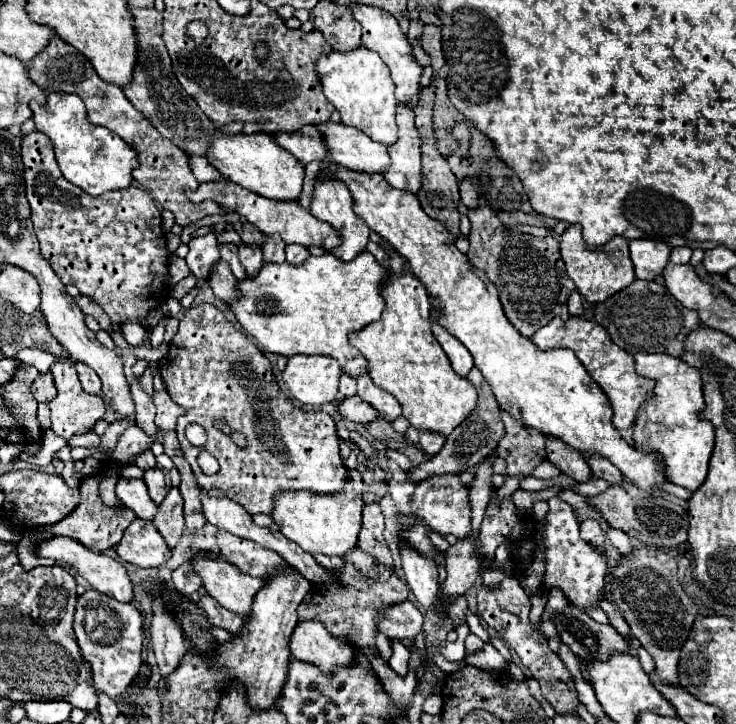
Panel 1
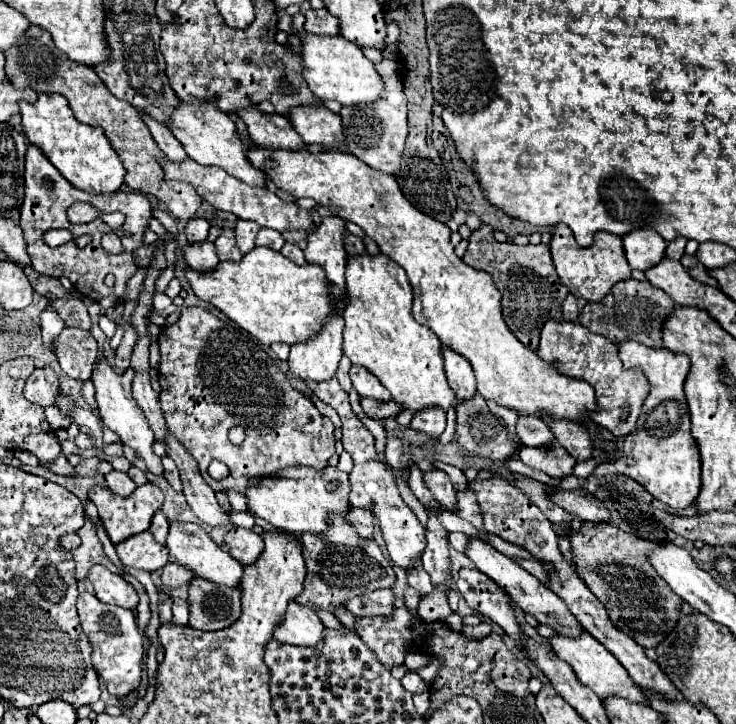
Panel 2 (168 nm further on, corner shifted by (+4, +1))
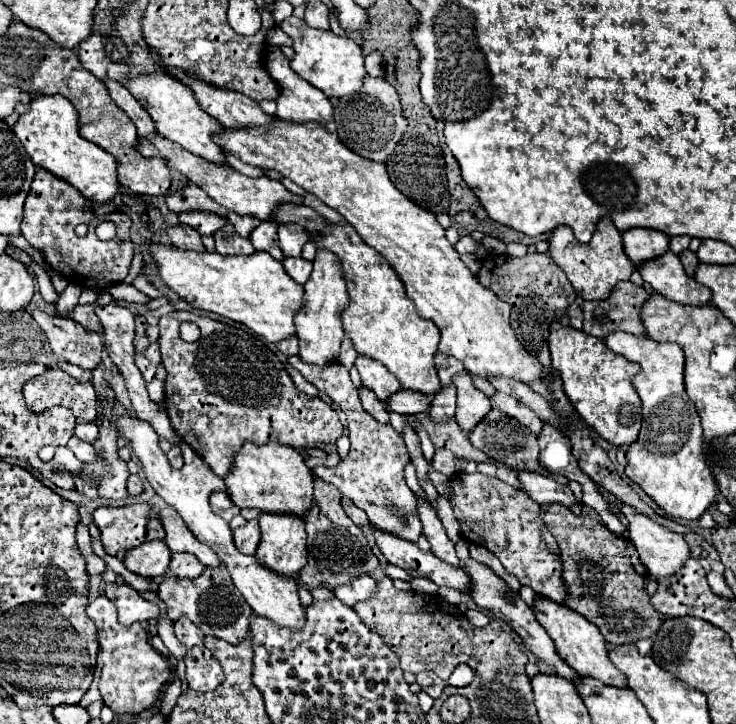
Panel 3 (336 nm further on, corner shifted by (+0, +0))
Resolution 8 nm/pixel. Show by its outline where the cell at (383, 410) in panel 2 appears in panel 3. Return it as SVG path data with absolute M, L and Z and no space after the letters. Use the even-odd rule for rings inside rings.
M398 390L396 394L392 394L392 398L386 400L386 404L390 406L392 412L398 412L402 416L420 414L420 412L426 414L428 406L430 406L430 396L418 394L412 390Z

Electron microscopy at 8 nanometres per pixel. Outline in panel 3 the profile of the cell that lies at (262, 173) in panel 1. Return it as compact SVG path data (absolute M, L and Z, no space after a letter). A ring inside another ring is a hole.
M152 72L152 74L148 74L148 76L140 76L140 78L132 80L132 82L128 82L126 88L128 88L128 90L132 92L132 96L148 110L148 114L152 116L152 120L154 120L154 124L156 124L158 134L162 134L164 138L168 138L168 140L172 140L172 142L184 146L188 152L192 152L192 154L196 154L196 156L208 158L210 162L224 162L224 164L228 164L224 150L214 142L214 134L224 132L224 126L222 126L220 122L216 122L216 118L212 118L212 116L196 102L196 94L192 94L192 90L190 90L188 86L184 86L182 82L172 80L172 78L170 78L168 74L164 74L164 72Z

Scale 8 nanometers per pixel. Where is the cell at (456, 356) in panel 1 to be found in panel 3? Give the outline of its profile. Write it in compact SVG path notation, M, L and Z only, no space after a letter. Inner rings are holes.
M466 370L456 372L454 384L458 390L458 406L456 406L456 422L464 432L470 432L492 408L490 398L482 394L474 382L472 376Z

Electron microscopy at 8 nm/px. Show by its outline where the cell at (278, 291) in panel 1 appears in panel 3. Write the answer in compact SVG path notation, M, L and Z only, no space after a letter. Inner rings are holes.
M152 244L150 252L156 256L164 284L186 298L194 308L240 322L252 332L264 336L268 342L280 342L296 334L294 314L304 304L304 286L294 282L282 262L274 260L268 252L254 252L250 256L220 256L216 252L164 248L162 244Z

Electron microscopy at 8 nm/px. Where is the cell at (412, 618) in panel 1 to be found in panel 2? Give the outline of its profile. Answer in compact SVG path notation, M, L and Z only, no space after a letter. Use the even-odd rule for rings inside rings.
M376 589L360 597L350 597L344 605L356 617L376 617L392 613L394 593L390 589Z

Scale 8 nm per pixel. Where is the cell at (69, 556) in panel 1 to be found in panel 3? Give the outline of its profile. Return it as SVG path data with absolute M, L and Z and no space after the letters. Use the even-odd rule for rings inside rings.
M110 582L106 584L104 594L108 596L108 600L114 602L118 610L118 620L126 626L134 622L144 622L148 618L158 618L158 612L160 612L158 606L142 598L140 592L136 592L130 584Z

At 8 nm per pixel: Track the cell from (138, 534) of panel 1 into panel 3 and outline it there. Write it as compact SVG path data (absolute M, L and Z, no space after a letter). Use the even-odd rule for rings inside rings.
M152 540L128 550L124 556L124 564L130 572L146 578L158 578L164 576L164 572L168 570L170 556L172 552L164 544L164 540Z

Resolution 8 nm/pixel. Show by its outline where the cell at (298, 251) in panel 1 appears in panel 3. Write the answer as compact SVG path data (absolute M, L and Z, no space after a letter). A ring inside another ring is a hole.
M286 258L286 260L282 260L282 264L284 264L284 268L286 268L286 272L298 282L298 284L304 284L306 280L308 280L308 276L310 276L310 272L312 272L312 262L310 260L306 260L306 258Z

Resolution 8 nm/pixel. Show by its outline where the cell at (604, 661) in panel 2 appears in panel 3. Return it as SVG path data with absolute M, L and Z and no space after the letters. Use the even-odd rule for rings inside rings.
M536 596L534 614L536 614L536 620L548 632L548 636L554 640L558 654L576 672L580 672L582 676L588 676L588 678L596 678L596 680L610 684L610 686L616 686L616 688L628 688L624 674L608 658L608 642L604 642L604 636L600 634L600 630L596 630L596 626L592 626L586 618L580 618L580 614L576 614L568 606L556 604L556 602L552 602L548 598L540 598L540 596Z

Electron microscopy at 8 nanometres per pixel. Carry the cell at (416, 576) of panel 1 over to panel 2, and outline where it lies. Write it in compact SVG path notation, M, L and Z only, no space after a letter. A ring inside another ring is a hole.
M332 377L328 381L306 381L308 389L320 397L324 403L328 403L330 407L336 409L336 413L342 419L342 443L344 449L352 455L354 459L354 469L350 471L350 505L352 507L362 507L374 513L380 529L382 529L382 537L388 549L390 559L402 567L408 569L412 557L422 555L424 553L424 525L420 525L420 521L416 519L416 515L412 513L412 509L404 503L398 487L396 487L396 479L394 475L384 467L384 463L378 459L378 451L374 445L374 435L362 425L362 421L354 415L350 403L348 403L348 393L340 387L338 379Z

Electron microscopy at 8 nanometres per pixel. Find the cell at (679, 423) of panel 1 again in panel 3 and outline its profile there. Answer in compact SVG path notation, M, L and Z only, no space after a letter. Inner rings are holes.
M612 332L604 342L610 350L622 354L624 358L636 362L642 368L642 372L632 378L632 384L642 400L644 420L642 420L638 440L634 444L630 444L630 448L626 452L628 464L626 464L624 474L632 482L636 482L660 508L664 508L668 516L684 518L684 520L700 518L708 510L708 506L716 500L718 486L704 460L704 438L702 438L702 426L700 426L698 412L684 390L684 352L682 352L682 348L678 344L660 344L660 342L654 342L652 338L642 338L642 336L634 336L634 334L626 334L626 332Z

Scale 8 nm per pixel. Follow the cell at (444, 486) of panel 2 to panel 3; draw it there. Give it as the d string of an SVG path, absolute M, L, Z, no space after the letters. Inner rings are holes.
M444 448L436 450L436 454L434 454L434 458L432 458L432 468L434 468L436 472L442 472L442 474L446 474L446 476L452 476L452 474L456 472L452 452L450 452L450 450L444 450Z

